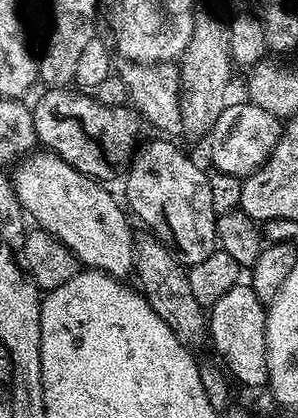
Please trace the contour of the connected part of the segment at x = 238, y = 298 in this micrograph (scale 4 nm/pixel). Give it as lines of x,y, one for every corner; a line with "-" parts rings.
240,282
232,286
226,294
221,295
216,303
208,308
208,340
214,343
218,351
217,359
224,365
225,371
235,381
239,380
246,388
258,388
268,381
268,342
266,341
266,309
267,305
254,293
249,283

